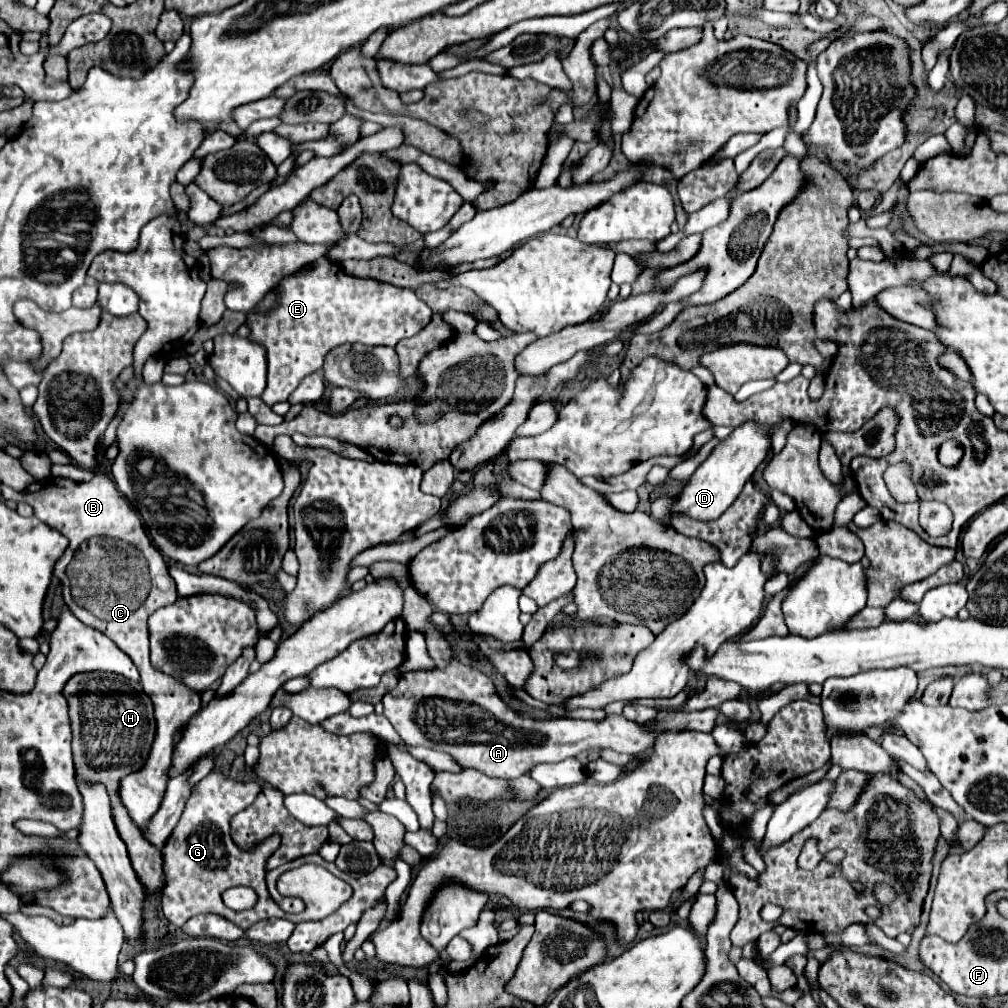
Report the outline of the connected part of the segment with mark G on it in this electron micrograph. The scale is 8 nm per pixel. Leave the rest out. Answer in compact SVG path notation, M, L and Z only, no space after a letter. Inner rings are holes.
M211 771L205 779L201 779L193 787L191 797L185 803L185 811L177 827L169 835L165 847L161 849L163 861L165 861L163 913L173 925L183 927L183 923L189 917L199 915L199 913L223 915L231 919L233 923L237 923L241 929L251 927L259 919L269 919L269 917L287 917L289 921L299 923L307 919L323 919L351 897L351 887L323 867L323 889L313 889L311 913L291 915L279 909L279 905L271 899L267 885L265 885L265 861L279 847L279 841L281 841L279 835L271 835L265 841L261 841L257 847L243 851L231 839L231 829L229 829L233 815L247 809L259 791L261 791L259 783L237 783L219 771ZM235 885L251 887L257 893L259 899L255 907L247 911L231 911L225 907L221 893Z

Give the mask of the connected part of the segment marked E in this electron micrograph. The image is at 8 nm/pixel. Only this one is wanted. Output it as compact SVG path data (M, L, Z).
M323 257L313 263L311 269L299 269L293 275L287 275L277 287L277 305L269 311L255 313L251 311L247 317L247 327L251 329L249 341L259 343L267 351L267 387L261 399L271 407L279 401L287 401L287 397L299 387L303 377L315 373L323 365L323 357L333 347L343 343L367 343L367 345L389 345L395 347L401 339L413 337L419 333L431 319L433 311L423 303L413 289L395 287L389 283L381 283L375 279L359 279L339 269L337 263Z

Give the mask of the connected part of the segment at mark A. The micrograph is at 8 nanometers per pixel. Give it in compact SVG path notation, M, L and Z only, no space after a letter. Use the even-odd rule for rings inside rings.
M449 659L445 669L401 673L395 689L383 697L385 717L409 745L423 745L451 753L463 769L477 769L487 777L515 779L539 763L559 763L581 751L611 747L619 753L647 753L653 733L627 721L623 715L607 715L605 721L579 721L571 717L535 719L531 713L517 713L497 693L497 687L483 671L463 665L463 659Z

